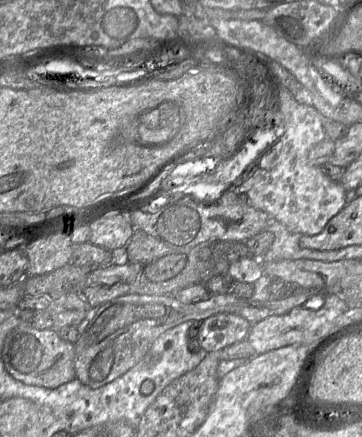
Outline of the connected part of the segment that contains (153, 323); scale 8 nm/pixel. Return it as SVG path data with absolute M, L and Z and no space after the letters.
M296 288L294 289L294 291L292 292L292 294L290 294L287 297L284 297L282 299L271 299L271 294L270 294L270 299L264 302L257 302L250 299L241 299L236 297L233 294L218 294L218 295L210 295L209 297L207 297L205 300L199 301L199 302L195 302L195 303L190 303L190 304L183 304L180 301L178 301L176 298L173 297L173 295L143 295L143 294L135 294L135 293L128 293L126 295L117 297L113 300L110 300L104 304L102 304L101 306L97 307L97 308L91 308L91 310L88 311L88 314L86 316L85 319L87 319L88 322L88 326L86 327L85 331L82 334L79 334L79 337L77 339L77 341L74 343L74 361L73 361L73 365L74 365L74 370L76 373L76 379L78 379L80 382L82 382L83 384L89 386L90 388L96 389L96 388L100 388L104 385L106 385L107 383L112 382L113 380L115 380L116 378L120 377L121 375L123 375L124 373L126 373L129 369L131 369L132 367L134 367L139 361L141 361L143 359L143 357L148 353L152 343L157 339L158 336L160 336L163 332L165 332L168 329L171 329L183 322L186 321L203 321L206 318L218 314L218 313L229 313L229 314L235 314L238 315L244 319L246 319L250 324L254 324L256 322L259 322L269 316L272 315L280 315L280 314L284 314L286 312L288 312L291 308L298 306L298 305L302 305L310 295L312 295L315 292L318 291L327 291L325 289L305 289L305 288Z

